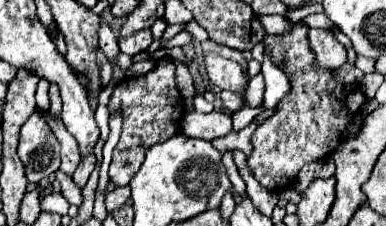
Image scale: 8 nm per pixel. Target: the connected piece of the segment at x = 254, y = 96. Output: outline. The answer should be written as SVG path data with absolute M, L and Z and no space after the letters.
M263 75L251 79L251 85L247 87L247 107L259 107L259 101L263 99Z

